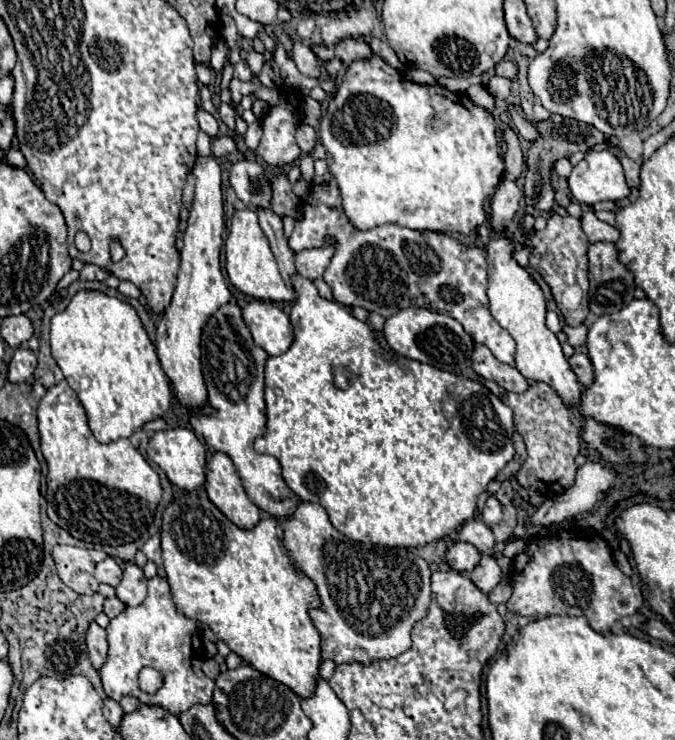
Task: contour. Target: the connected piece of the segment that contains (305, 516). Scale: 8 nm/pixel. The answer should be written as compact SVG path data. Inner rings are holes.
M301 502L295 510L293 516L289 518L279 518L281 526L283 526L283 544L285 548L289 550L289 556L291 556L291 562L293 566L303 572L317 588L317 596L321 600L321 612L309 612L317 632L321 634L321 660L333 660L335 664L351 664L351 662L359 662L359 664L371 664L373 660L387 660L387 658L395 658L399 654L403 654L407 648L411 648L411 628L417 620L421 620L425 614L427 614L427 608L429 608L429 602L431 602L431 588L429 588L429 578L431 578L431 570L429 570L429 564L415 556L411 550L407 548L387 548L387 546L379 546L379 544L359 544L359 542L353 542L351 538L343 536L341 532L337 532L337 528L331 524L329 516L327 516L327 510L321 506L321 504L311 504L311 502Z

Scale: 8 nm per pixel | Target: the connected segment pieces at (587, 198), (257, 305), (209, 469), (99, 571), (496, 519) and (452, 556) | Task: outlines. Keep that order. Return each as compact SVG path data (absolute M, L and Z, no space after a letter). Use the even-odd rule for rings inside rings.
M589 150L573 168L569 176L569 190L577 202L587 206L603 200L621 200L631 192L619 156L609 150Z
M251 300L241 308L241 312L259 348L263 348L269 356L287 352L293 342L293 326L289 322L289 316L281 308L277 308L273 302Z
M215 452L205 464L205 490L209 500L239 528L253 528L261 520L261 510L249 500L235 472L233 460L225 452Z
M107 558L107 560L99 562L97 568L95 568L95 578L99 582L105 582L105 584L113 586L113 588L121 582L121 576L123 576L123 570L113 558Z
M489 496L487 498L487 504L485 504L483 512L481 512L481 518L483 518L483 522L487 526L495 526L495 524L501 522L503 510L501 510L501 504L499 504L499 500L495 496Z
M455 542L449 550L447 550L447 564L457 570L457 572L471 572L477 564L479 564L479 550L473 544L467 542Z

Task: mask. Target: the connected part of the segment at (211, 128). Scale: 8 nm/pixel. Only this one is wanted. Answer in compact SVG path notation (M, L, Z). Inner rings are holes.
M199 110L199 112L197 112L197 120L199 120L201 130L203 130L205 134L209 134L209 136L211 136L211 140L215 140L215 138L217 138L217 134L219 134L219 124L217 124L215 116L211 116L211 114L207 114L207 112Z

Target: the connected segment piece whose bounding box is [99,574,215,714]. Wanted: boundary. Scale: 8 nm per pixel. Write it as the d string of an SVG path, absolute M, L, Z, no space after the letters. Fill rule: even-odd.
M163 576L149 578L147 598L135 606L125 608L107 626L107 660L99 670L103 690L109 698L121 700L125 694L137 696L143 704L157 704L171 714L183 714L195 704L209 704L213 696L215 682L209 680L201 670L203 640L197 622L177 612L169 584ZM151 666L163 674L163 686L151 696L141 692L137 676L139 670Z

